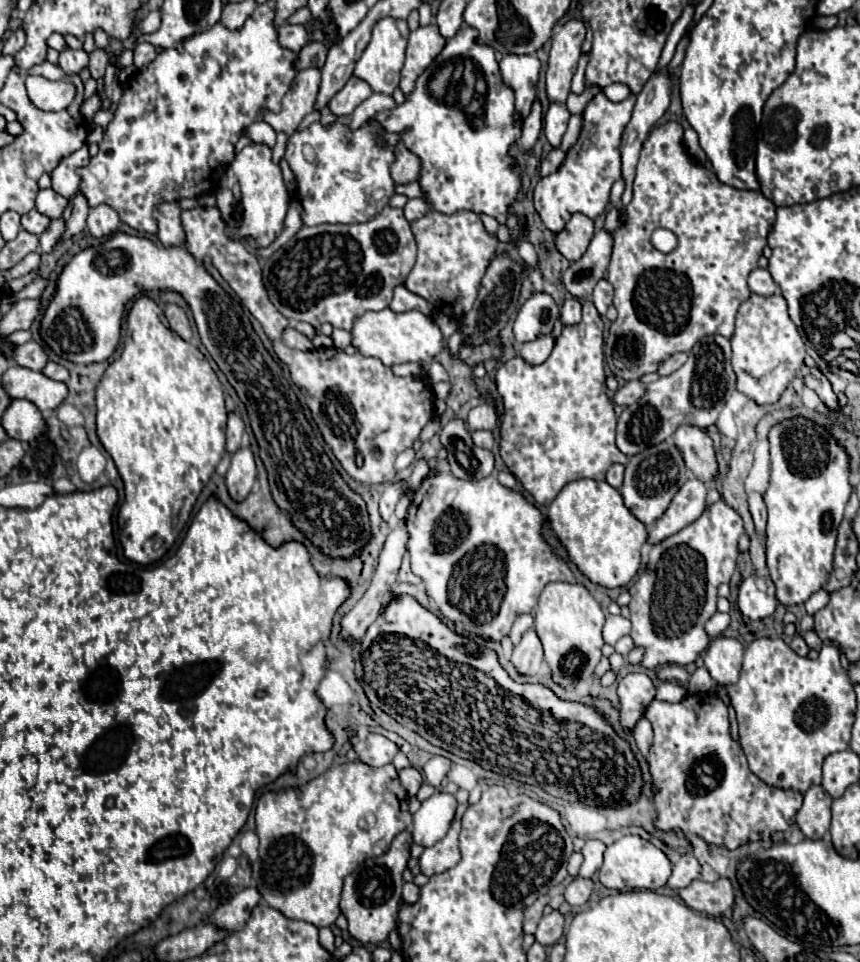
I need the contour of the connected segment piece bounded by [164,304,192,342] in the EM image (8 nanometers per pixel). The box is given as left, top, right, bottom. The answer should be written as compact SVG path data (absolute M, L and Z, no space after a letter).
M168 304L166 310L164 310L164 314L166 314L166 318L168 318L172 330L174 330L178 336L182 336L184 340L190 342L190 338L192 338L192 326L190 326L190 320L188 320L186 312L184 312L178 304Z

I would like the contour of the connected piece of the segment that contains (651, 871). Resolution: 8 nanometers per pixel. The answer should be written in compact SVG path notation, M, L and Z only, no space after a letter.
M624 836L610 844L604 852L604 864L600 868L600 882L610 890L658 890L666 886L672 874L672 864L662 850L640 836Z

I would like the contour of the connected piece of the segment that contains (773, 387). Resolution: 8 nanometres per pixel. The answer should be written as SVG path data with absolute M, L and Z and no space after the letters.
M752 294L738 310L736 332L734 332L730 342L732 342L732 366L734 366L734 372L738 376L736 386L738 386L740 392L750 396L758 404L772 404L780 398L780 394L786 390L788 382L796 376L798 368L802 366L804 354L806 354L802 336L800 336L798 328L794 326L794 322L790 320L786 300L780 294L774 294L774 296L768 296L768 298Z

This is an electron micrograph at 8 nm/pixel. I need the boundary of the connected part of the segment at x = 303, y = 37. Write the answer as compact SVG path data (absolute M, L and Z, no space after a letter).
M284 24L278 28L278 42L292 52L300 52L300 48L306 46L310 40L312 40L312 36L306 26Z

